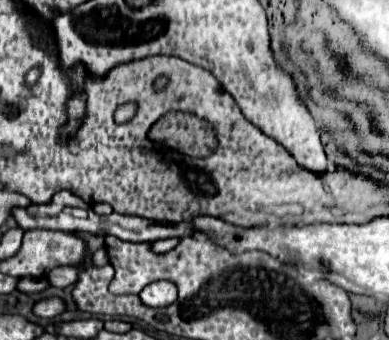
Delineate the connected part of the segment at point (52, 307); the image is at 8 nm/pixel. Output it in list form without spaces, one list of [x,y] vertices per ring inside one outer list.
[[[48,297],[34,304],[33,313],[44,319],[51,319],[64,311],[64,301],[60,297]]]

